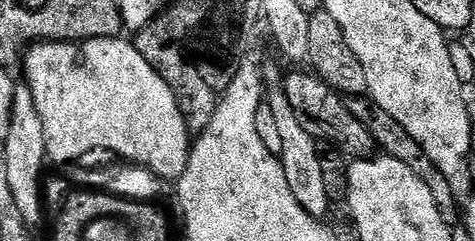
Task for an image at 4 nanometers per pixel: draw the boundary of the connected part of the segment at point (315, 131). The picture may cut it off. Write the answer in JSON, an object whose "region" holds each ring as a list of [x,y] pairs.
{"region":[[[303,69],[292,70],[295,72],[288,79],[286,76],[282,80],[281,89],[286,93],[289,105],[293,105],[293,113],[297,113],[301,125],[305,125],[307,132],[316,141],[334,145],[344,156],[370,156],[376,150],[373,137],[369,133],[369,129],[365,129],[365,125],[361,125],[361,121],[357,121],[353,117],[353,113],[349,113],[344,96],[340,95],[338,91],[334,91],[318,75],[299,70]]]}

